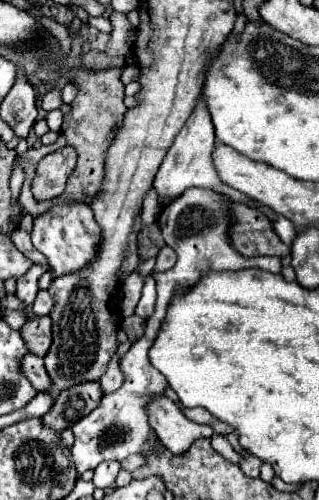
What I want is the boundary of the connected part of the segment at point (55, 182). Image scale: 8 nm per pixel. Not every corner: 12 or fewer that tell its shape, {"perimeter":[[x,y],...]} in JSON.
{"perimeter":[[64,147],[46,155],[32,181],[36,201],[62,193],[76,165]]}

